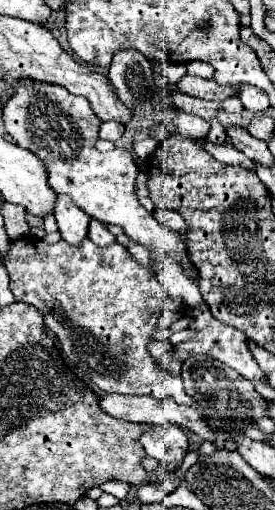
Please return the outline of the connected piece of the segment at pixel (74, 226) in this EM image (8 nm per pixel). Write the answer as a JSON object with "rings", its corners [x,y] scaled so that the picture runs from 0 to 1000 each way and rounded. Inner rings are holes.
{"rings":[[[207,380],[193,420],[207,427],[215,459],[251,478],[295,478],[295,471],[316,463],[324,424],[273,404],[273,396],[244,380]]]}

